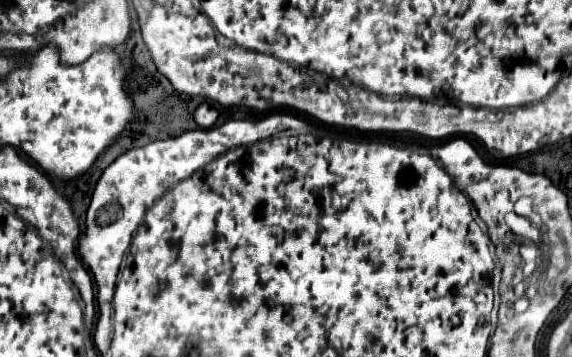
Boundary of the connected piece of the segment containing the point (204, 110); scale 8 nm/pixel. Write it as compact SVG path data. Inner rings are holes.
M203 102L197 110L195 110L195 122L201 126L201 128L211 128L217 120L217 110L213 106L209 106L207 102Z

